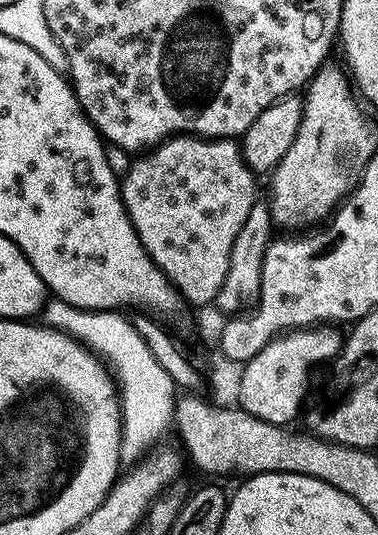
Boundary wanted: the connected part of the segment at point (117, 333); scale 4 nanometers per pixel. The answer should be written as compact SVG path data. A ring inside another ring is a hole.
M58 298L48 299L45 305L46 323L58 332L66 333L73 341L102 358L123 380L131 380L131 388L121 392L123 413L123 438L121 452L131 462L138 461L163 436L163 431L172 425L175 415L177 387L169 374L161 368L157 358L150 353L141 334L132 321L115 310L93 312L86 308L75 308Z

